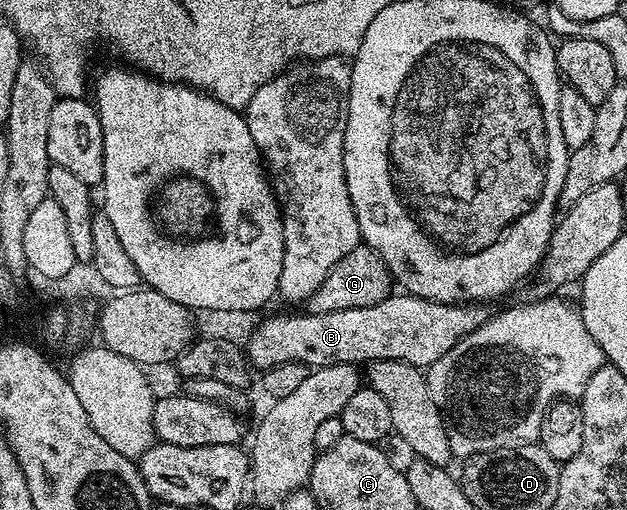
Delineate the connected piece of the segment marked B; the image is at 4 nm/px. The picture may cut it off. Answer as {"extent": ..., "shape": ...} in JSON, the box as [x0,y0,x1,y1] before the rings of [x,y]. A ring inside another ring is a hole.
{"extent":[246,291,489,371],"shape":[[[400,291],[391,297],[382,299],[382,303],[374,303],[374,307],[350,307],[349,309],[330,311],[329,313],[310,313],[307,311],[301,311],[301,313],[282,313],[278,317],[270,317],[266,321],[261,320],[259,324],[257,324],[256,330],[248,336],[246,342],[246,360],[249,366],[256,371],[265,371],[277,367],[279,364],[294,363],[295,361],[307,365],[312,369],[324,368],[332,364],[350,364],[360,367],[365,363],[380,360],[400,360],[402,363],[417,367],[427,367],[434,364],[438,359],[442,359],[442,355],[446,355],[446,351],[450,351],[450,347],[457,345],[466,335],[478,331],[478,327],[482,327],[482,323],[486,323],[489,316],[489,306],[484,303],[461,303],[459,305],[451,305],[450,303],[438,303],[430,299],[422,299],[421,297],[415,297],[412,293]]]}

